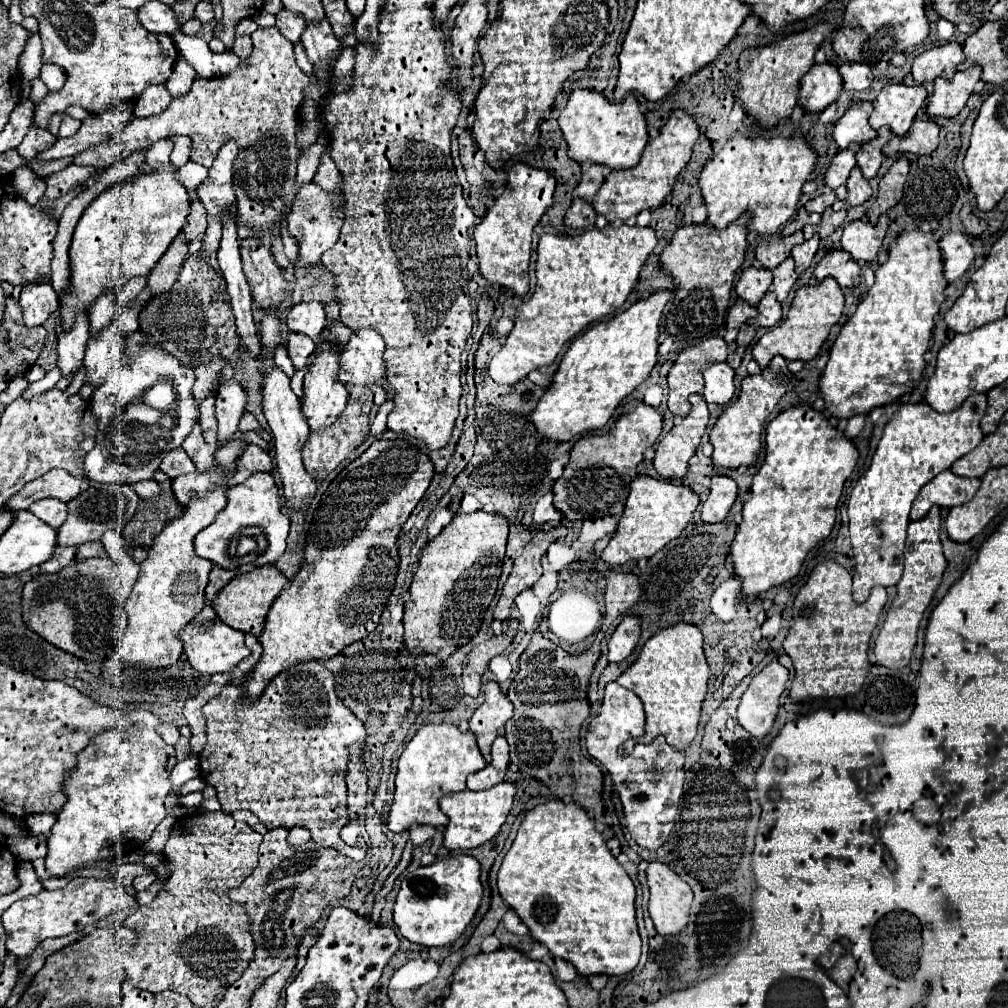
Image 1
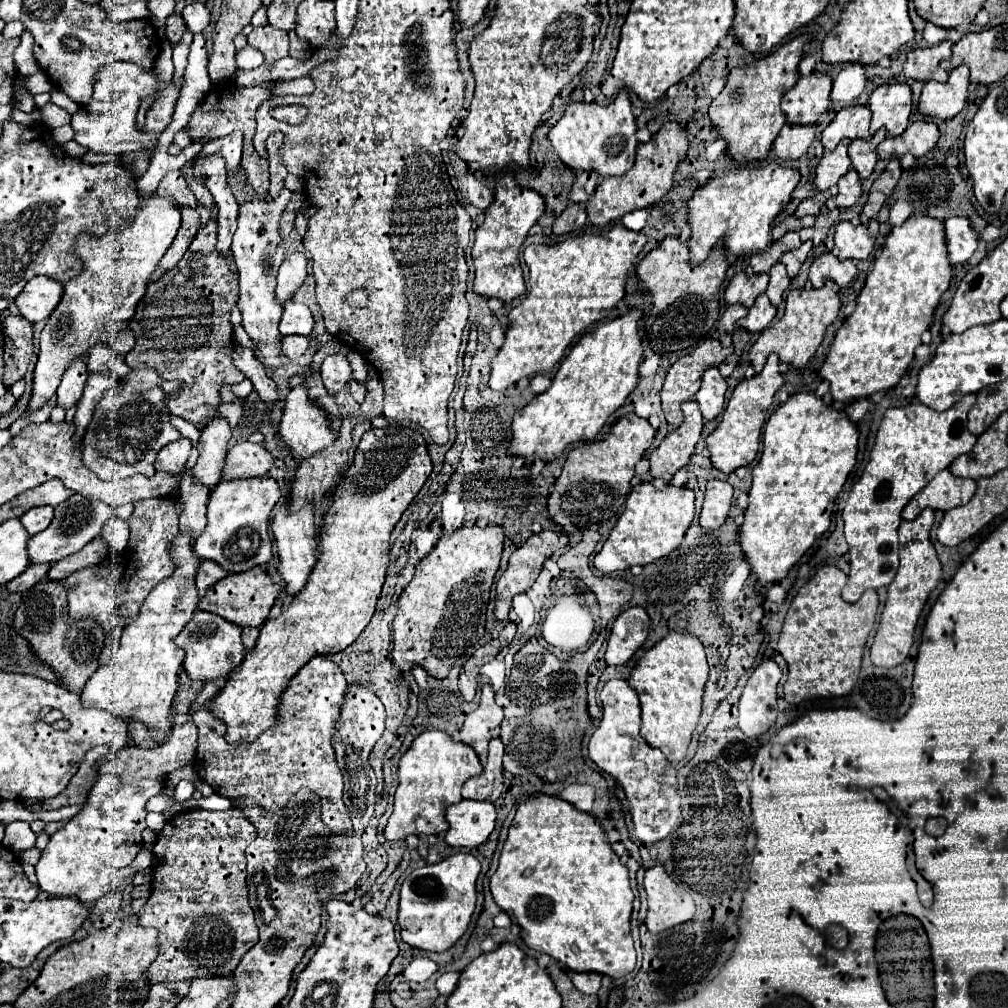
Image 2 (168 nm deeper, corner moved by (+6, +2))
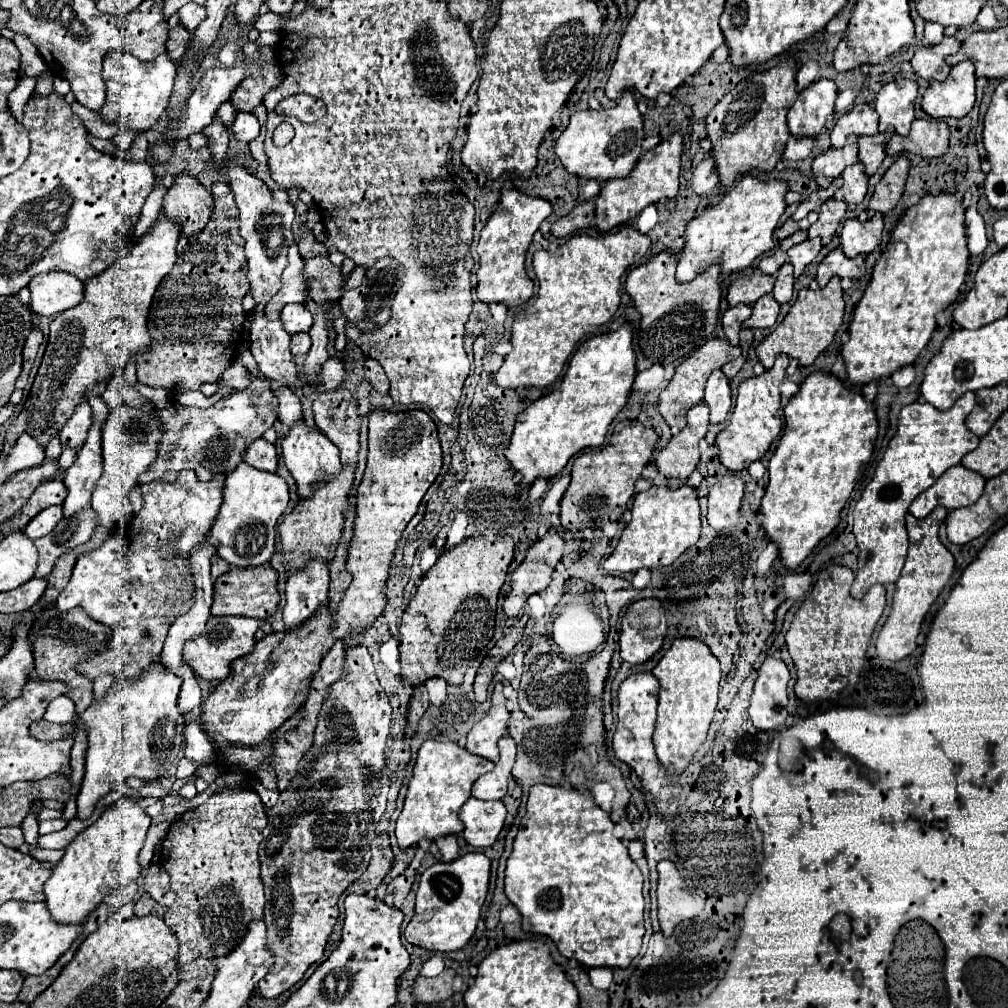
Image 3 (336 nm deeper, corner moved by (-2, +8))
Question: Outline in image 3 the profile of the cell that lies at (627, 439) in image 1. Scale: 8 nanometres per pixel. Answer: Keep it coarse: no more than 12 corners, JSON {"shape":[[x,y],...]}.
{"shape":[[629,424],[575,458],[565,530],[617,522],[657,434]]}

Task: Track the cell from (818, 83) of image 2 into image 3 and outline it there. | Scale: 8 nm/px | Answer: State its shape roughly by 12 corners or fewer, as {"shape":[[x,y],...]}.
{"shape":[[817,80],[791,106],[795,138],[815,138],[833,114],[837,88]]}

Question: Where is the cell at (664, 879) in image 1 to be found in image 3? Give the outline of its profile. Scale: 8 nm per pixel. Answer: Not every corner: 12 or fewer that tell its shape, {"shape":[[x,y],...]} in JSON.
{"shape":[[671,860],[657,864],[659,924],[671,936],[703,910]]}

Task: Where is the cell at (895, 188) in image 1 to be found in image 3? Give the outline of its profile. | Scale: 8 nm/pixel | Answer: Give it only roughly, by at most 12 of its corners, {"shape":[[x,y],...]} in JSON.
{"shape":[[899,156],[877,182],[869,208],[889,212],[905,192],[907,156]]}

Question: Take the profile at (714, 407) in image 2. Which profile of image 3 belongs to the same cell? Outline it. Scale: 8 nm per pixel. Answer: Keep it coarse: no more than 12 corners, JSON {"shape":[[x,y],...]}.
{"shape":[[721,370],[709,376],[703,402],[713,424],[727,418],[731,388]]}

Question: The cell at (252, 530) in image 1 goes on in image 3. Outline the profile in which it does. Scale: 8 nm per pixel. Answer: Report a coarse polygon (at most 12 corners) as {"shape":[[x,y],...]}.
{"shape":[[241,462],[207,540],[233,566],[267,564],[289,486]]}

